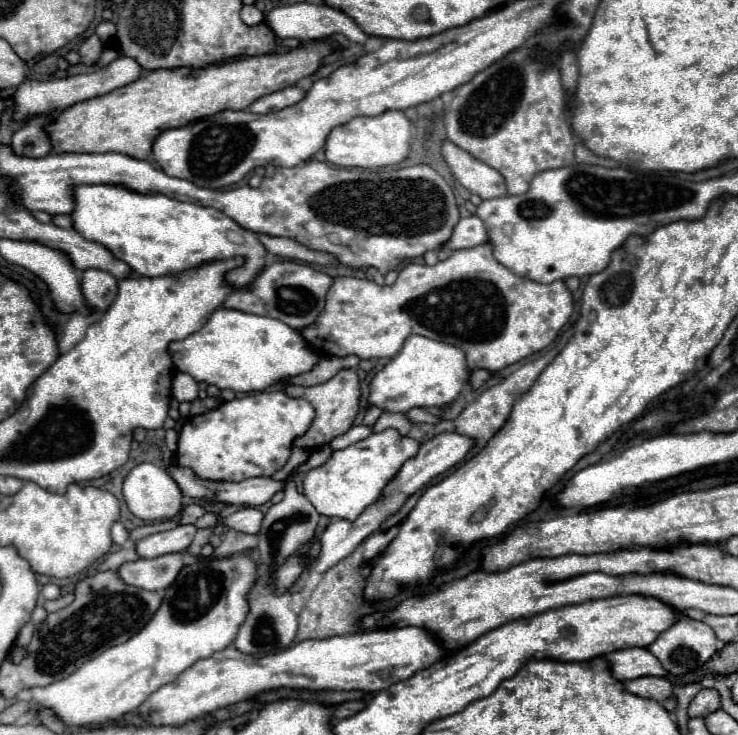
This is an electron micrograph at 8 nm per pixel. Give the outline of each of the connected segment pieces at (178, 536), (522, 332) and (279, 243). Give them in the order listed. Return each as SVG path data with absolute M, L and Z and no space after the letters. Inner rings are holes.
M191 524L177 526L175 530L167 530L167 532L157 532L143 540L137 540L135 552L139 552L139 558L157 558L163 554L181 552L191 544L195 532L197 528Z
M481 244L467 250L455 250L447 260L435 266L423 266L417 262L407 264L393 286L379 286L365 278L335 278L327 304L313 326L301 330L303 338L319 352L319 356L349 356L355 354L361 360L393 358L403 348L403 340L411 334L427 336L461 346L467 354L471 370L487 368L499 372L501 368L519 362L543 348L547 348L573 314L573 294L563 280L553 284L537 284L535 280L515 276L499 264L489 244Z
M259 234L259 240L263 242L263 246L267 248L269 254L279 254L283 258L291 258L291 260L301 260L301 262L315 262L315 264L339 264L335 260L335 256L331 254L325 254L325 252L315 252L315 250L309 250L301 244L297 244L295 240L291 238L273 238L273 236L265 236L265 234Z

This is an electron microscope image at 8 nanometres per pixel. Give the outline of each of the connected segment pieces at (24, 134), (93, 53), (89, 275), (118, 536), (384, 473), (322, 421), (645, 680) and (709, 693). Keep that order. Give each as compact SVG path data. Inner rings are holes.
M53 114L51 116L31 118L21 130L17 130L13 134L11 150L17 156L27 156L27 158L41 158L43 154L49 154L51 152L51 144L49 144L49 138L47 138L43 126L51 118L53 118Z
M93 34L93 36L89 36L89 38L81 44L81 48L79 48L81 62L83 62L83 64L87 64L87 66L93 66L93 64L97 62L97 58L99 58L101 50L103 50L101 40L99 40L95 34Z
M89 268L81 274L81 292L85 296L85 304L91 310L103 312L117 296L117 278L109 272Z
M115 522L115 524L113 524L113 528L111 528L111 538L113 538L113 542L119 544L119 546L129 544L129 532L125 530L125 526L123 526L121 522Z
M393 428L373 432L369 438L357 444L335 450L323 466L307 472L303 476L305 496L319 514L353 522L367 506L375 504L383 496L385 486L397 476L399 468L411 460L411 456L415 456L415 452L419 452L419 442L409 436L401 436Z
M341 370L337 372L331 380L327 380L325 384L317 384L317 386L287 386L285 390L289 396L291 394L299 394L303 396L305 400L309 400L317 412L309 432L301 438L295 440L295 446L297 448L305 448L305 450L313 450L313 448L319 448L323 444L329 444L333 438L345 434L351 426L353 426L353 420L359 412L359 396L361 396L361 388L359 388L359 378L357 378L357 372L355 370Z
M643 676L635 680L627 680L625 688L641 698L653 698L657 702L663 702L673 696L673 686L667 678L653 678L653 676Z
M701 690L693 702L689 704L689 718L705 718L711 712L719 710L719 692L717 690Z

